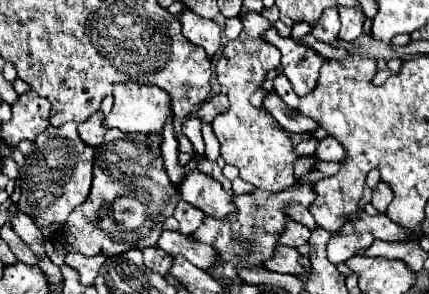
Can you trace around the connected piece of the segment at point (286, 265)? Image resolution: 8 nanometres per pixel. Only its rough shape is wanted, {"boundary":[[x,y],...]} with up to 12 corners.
{"boundary":[[276,245],[274,255],[262,267],[276,273],[298,275],[304,267],[298,263],[294,247]]}

